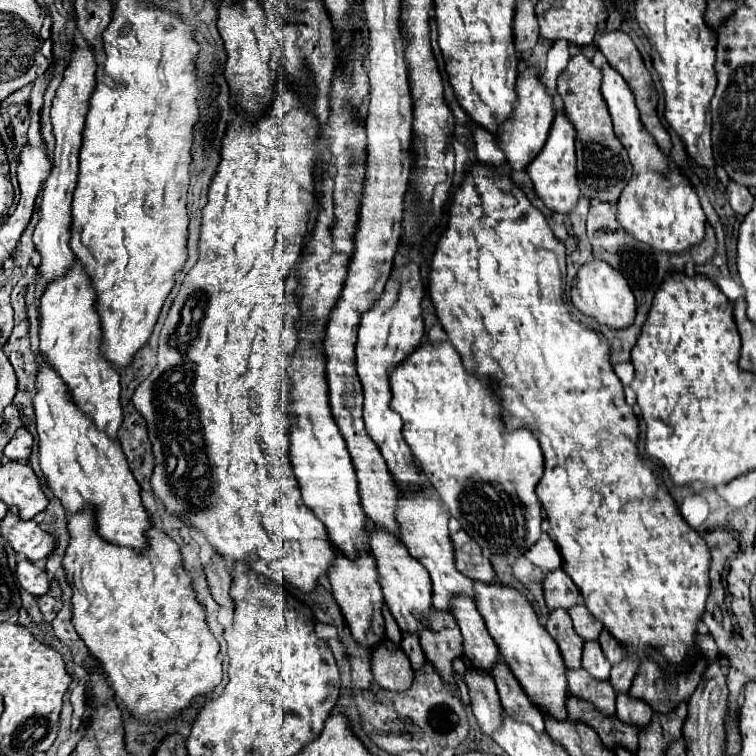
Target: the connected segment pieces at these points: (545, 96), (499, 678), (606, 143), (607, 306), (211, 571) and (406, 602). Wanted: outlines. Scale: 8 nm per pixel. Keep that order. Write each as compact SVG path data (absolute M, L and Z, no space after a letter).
M528 67L524 73L518 75L516 81L518 89L518 101L516 101L516 111L512 113L510 123L506 123L504 129L500 129L498 139L502 143L502 151L512 167L512 171L526 169L528 163L540 153L548 139L548 131L552 127L552 119L556 117L556 107L554 107L554 95L552 91L544 85L540 77L538 67Z
M500 661L492 669L492 675L494 675L496 687L498 687L498 693L500 693L500 701L502 701L506 715L512 717L514 721L532 725L532 729L536 729L536 733L544 733L542 711L528 699L528 695L524 693L524 689L520 687L516 677L508 669L508 665L504 661Z
M584 55L570 59L566 71L558 79L558 95L562 97L564 113L576 129L576 157L578 157L578 185L582 195L616 203L622 189L632 177L632 165L628 153L616 133L612 131L610 113L600 93L602 71L596 69Z
M592 259L592 261L584 263L576 275L576 285L572 285L570 297L572 297L572 303L584 315L594 317L602 325L608 325L612 329L626 329L634 323L636 301L634 301L632 289L628 287L628 281L622 277L622 273L614 267L610 267L606 261Z
M214 553L212 561L204 567L204 573L206 573L206 579L210 583L210 591L212 591L212 597L214 601L220 605L220 607L228 607L228 609L234 609L234 601L232 601L232 595L230 595L230 589L232 589L232 577L226 573L224 569L226 561Z
M372 527L370 529L370 545L372 545L372 555L376 557L376 567L378 567L378 577L380 585L384 591L386 605L390 613L394 615L400 631L404 633L422 633L426 627L426 613L432 609L432 583L428 577L428 571L408 553L408 549L398 543L394 537L388 533L380 533Z

